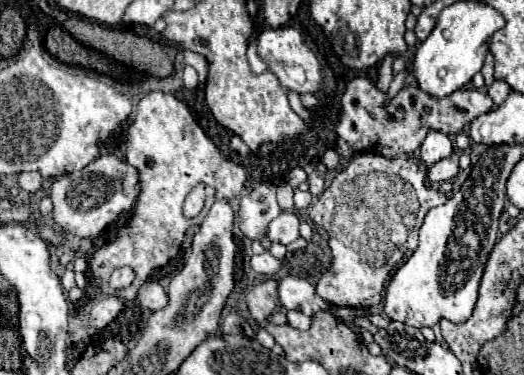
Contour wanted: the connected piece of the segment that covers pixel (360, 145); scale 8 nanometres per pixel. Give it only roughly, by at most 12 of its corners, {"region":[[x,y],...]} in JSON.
{"region":[[353,77],[335,127],[357,153],[413,153],[429,129],[463,131],[485,91],[433,99],[417,83],[389,103]]}

